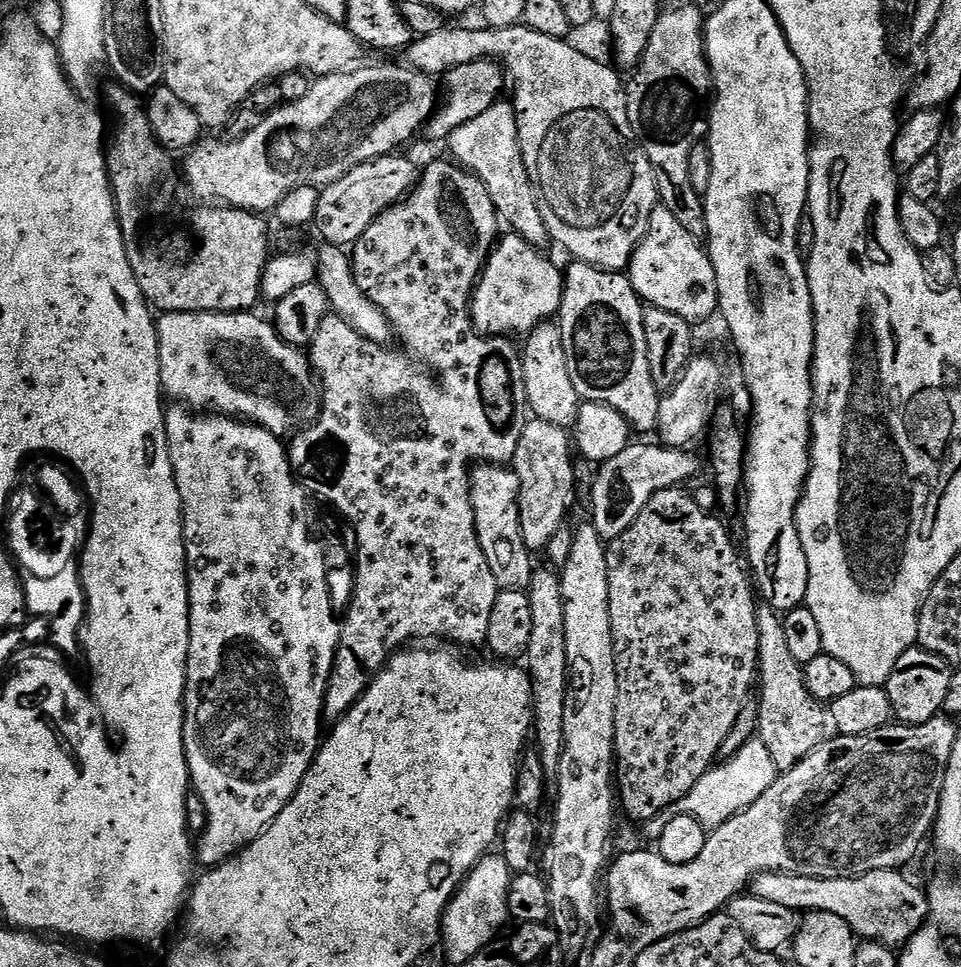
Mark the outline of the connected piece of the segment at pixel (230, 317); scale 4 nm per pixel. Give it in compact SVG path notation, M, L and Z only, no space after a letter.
M251 311L246 312L165 312L156 320L156 333L158 334L158 346L160 347L160 377L162 378L162 389L173 396L173 401L187 406L193 410L211 410L216 414L223 414L241 420L247 420L249 424L259 424L261 428L270 430L275 436L288 438L293 435L294 430L307 428L309 424L315 424L320 416L320 389L318 381L312 371L309 357L301 349L287 344L277 334L275 327L268 324L260 316L252 316Z

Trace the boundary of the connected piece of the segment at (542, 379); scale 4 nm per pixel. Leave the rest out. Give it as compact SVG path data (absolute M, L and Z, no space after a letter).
M559 323L539 324L534 331L527 333L525 340L528 341L522 344L520 361L531 415L559 428L571 429L580 413L582 401L574 382L570 382L570 366L566 350L562 346L562 330Z

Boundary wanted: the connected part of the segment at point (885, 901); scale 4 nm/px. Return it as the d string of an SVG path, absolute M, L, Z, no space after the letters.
M891 868L846 878L810 878L789 872L764 872L752 881L750 892L766 902L778 902L778 906L793 908L797 914L838 914L838 918L842 918L842 922L849 924L857 937L865 941L903 946L928 918L925 889L915 888L904 874Z

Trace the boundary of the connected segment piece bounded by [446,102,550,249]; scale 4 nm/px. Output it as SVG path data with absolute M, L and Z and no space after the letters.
M498 102L478 118L466 122L466 126L458 126L449 134L446 147L447 155L455 163L482 181L496 207L496 215L505 225L508 224L515 235L520 236L527 244L543 249L550 237L546 230L546 222L542 222L540 201L536 195L530 178L526 174L526 166L522 162L520 135L516 125L516 110L511 103Z

